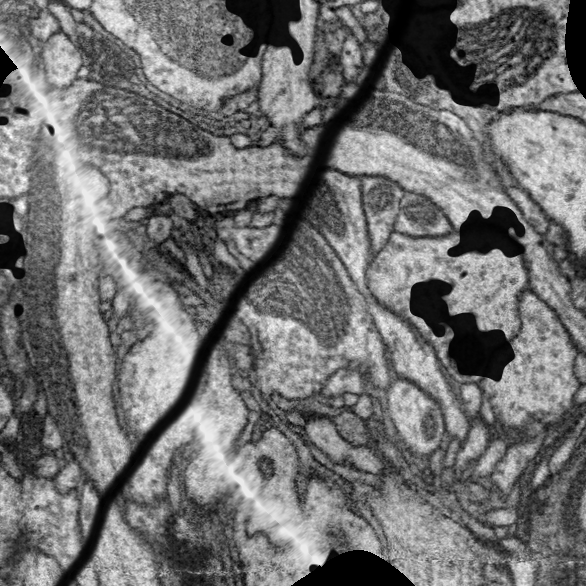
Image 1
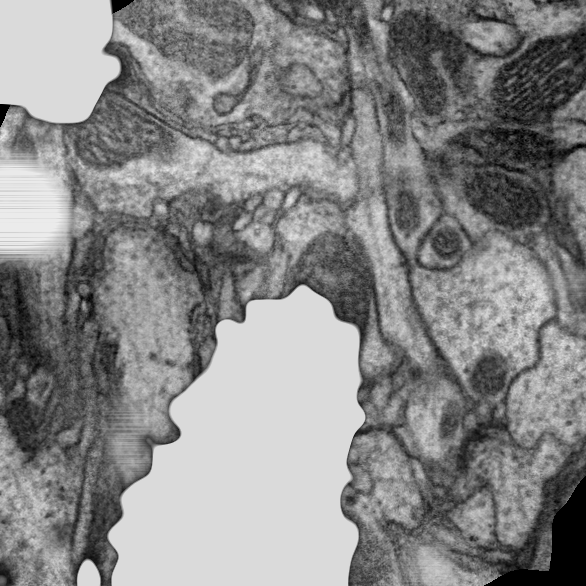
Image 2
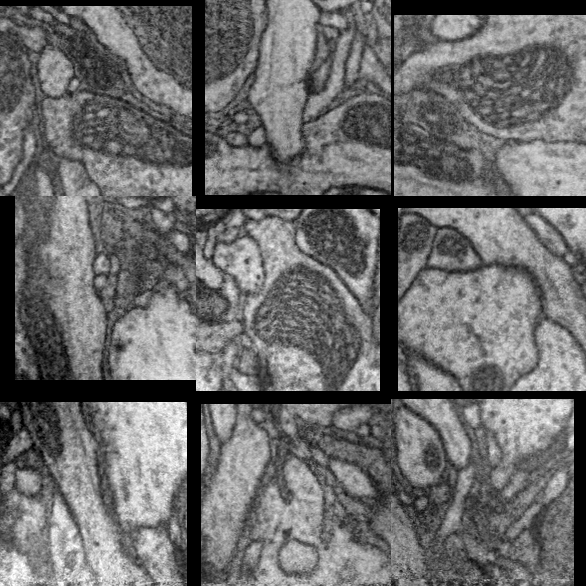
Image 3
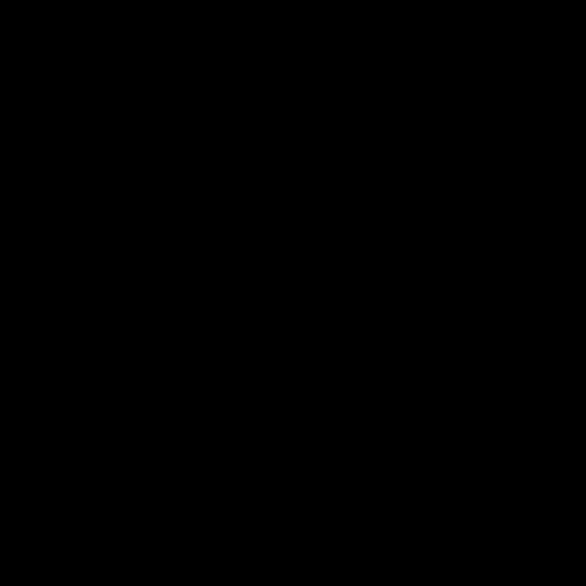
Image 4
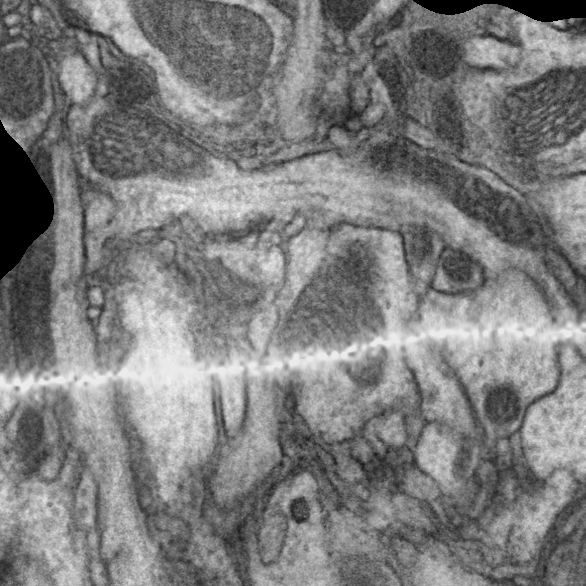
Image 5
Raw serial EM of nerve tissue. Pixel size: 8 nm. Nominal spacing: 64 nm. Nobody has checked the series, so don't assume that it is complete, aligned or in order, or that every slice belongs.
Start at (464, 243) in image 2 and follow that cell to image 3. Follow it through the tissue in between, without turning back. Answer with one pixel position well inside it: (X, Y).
(452, 252)

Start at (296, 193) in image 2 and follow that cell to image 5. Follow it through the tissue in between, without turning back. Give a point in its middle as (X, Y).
(295, 228)

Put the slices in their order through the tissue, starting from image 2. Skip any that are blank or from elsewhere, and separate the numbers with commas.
2, 5, 1, 3

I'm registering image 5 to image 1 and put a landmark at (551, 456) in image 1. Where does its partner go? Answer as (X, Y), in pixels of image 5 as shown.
(577, 512)

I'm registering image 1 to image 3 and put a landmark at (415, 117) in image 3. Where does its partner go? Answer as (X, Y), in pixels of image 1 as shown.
(388, 85)

